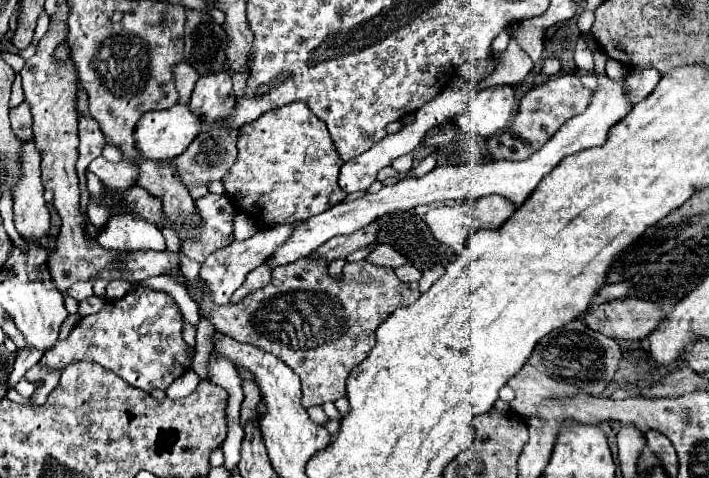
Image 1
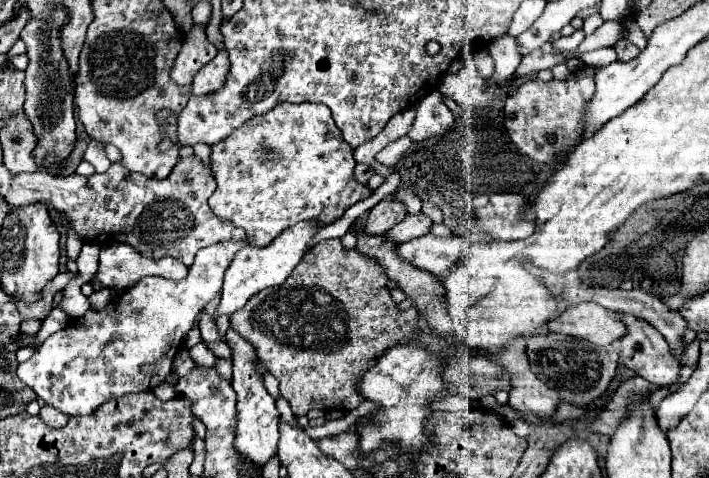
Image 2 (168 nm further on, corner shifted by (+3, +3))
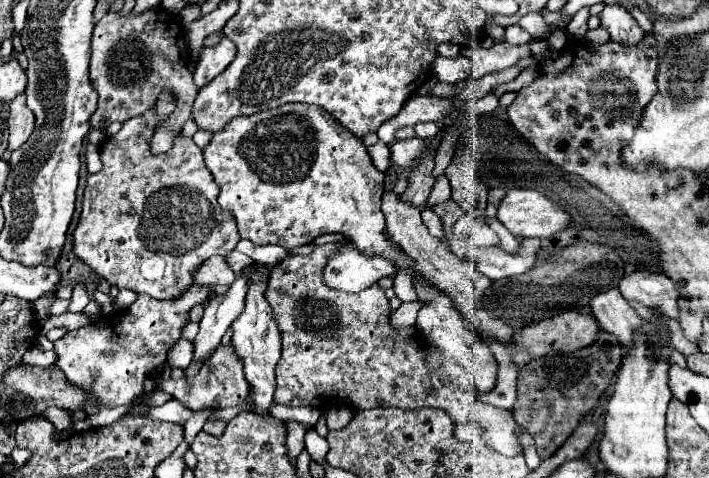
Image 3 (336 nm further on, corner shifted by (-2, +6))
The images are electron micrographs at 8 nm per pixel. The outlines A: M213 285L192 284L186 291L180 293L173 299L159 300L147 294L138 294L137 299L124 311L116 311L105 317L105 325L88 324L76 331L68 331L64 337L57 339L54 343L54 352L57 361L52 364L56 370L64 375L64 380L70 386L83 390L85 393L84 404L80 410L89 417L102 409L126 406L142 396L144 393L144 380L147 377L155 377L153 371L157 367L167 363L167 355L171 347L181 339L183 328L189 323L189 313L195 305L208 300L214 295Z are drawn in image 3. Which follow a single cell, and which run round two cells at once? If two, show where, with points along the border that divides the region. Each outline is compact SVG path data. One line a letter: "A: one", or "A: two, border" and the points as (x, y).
A: one

